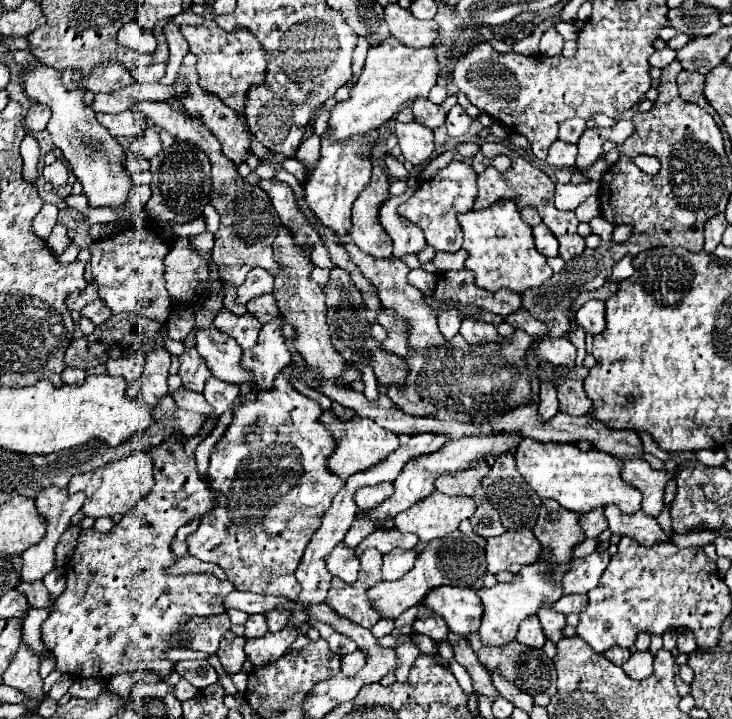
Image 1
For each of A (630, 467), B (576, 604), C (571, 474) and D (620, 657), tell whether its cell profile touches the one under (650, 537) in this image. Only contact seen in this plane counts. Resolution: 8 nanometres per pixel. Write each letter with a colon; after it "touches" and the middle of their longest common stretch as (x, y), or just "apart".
A: touches (647, 513)
B: apart
C: touches (621, 508)
D: apart

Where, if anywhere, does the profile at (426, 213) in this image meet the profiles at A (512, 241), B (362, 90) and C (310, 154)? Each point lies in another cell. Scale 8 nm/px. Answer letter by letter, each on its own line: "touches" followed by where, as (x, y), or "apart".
A: touches (460, 226)
B: apart
C: apart

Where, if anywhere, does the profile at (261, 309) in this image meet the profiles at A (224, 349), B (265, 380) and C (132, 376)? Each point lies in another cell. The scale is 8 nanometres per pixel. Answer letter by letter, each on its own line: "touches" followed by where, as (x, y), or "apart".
A: apart
B: touches (271, 320)
C: apart

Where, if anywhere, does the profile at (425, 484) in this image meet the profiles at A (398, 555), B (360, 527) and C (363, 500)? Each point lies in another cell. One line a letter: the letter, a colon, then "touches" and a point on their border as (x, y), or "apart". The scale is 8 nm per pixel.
A: apart
B: touches (376, 519)
C: touches (387, 498)

